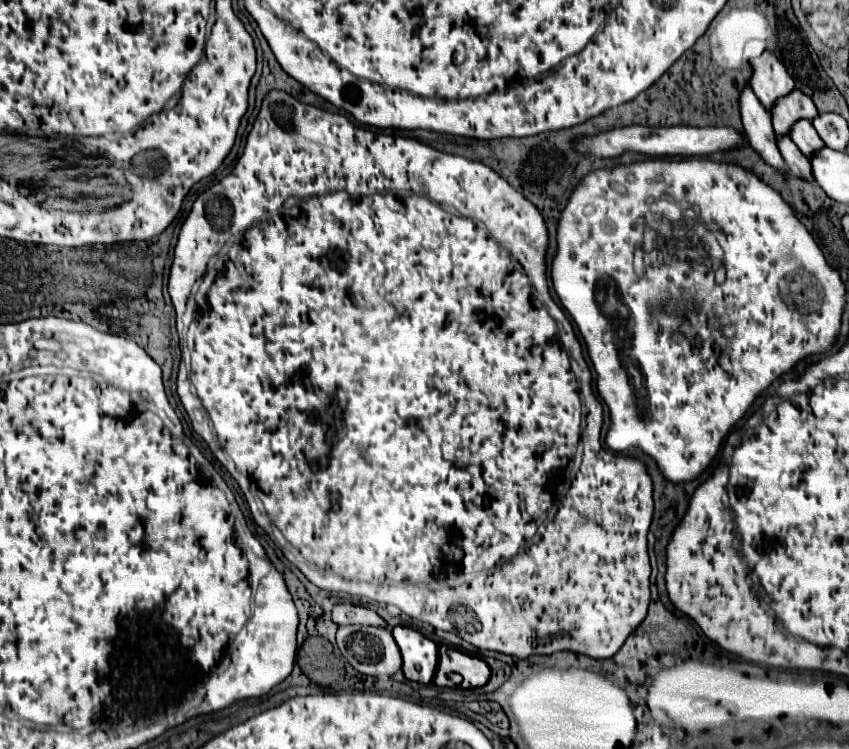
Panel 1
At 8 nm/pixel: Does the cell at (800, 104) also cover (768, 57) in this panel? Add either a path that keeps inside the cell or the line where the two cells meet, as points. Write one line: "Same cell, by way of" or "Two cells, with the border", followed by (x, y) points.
Two cells, with the border (770, 111), (772, 109), (773, 103), (776, 102), (778, 98), (781, 98), (783, 95), (791, 93), (791, 91), (795, 87)

